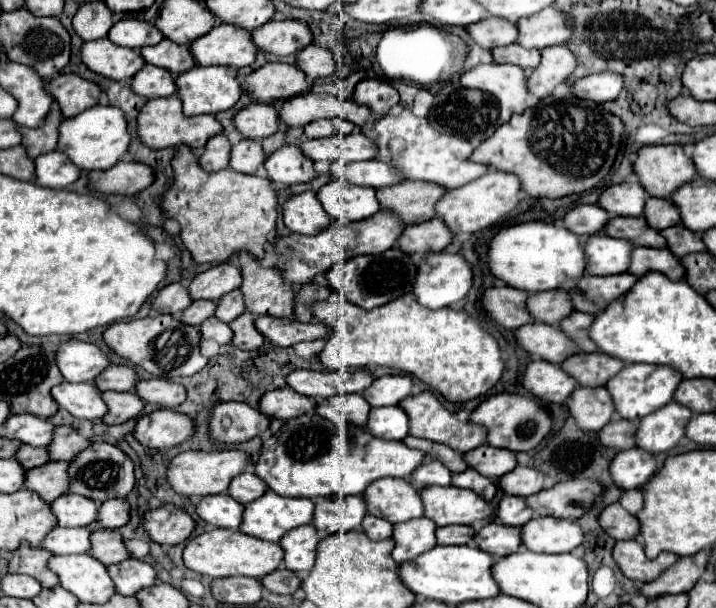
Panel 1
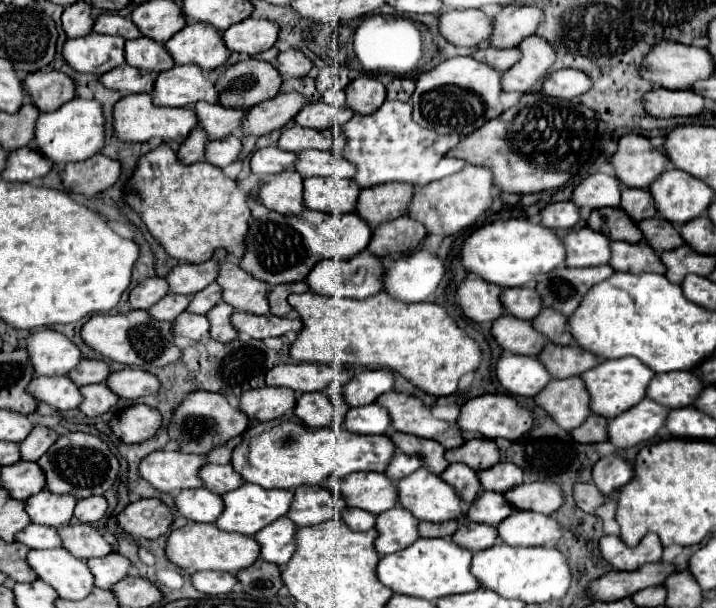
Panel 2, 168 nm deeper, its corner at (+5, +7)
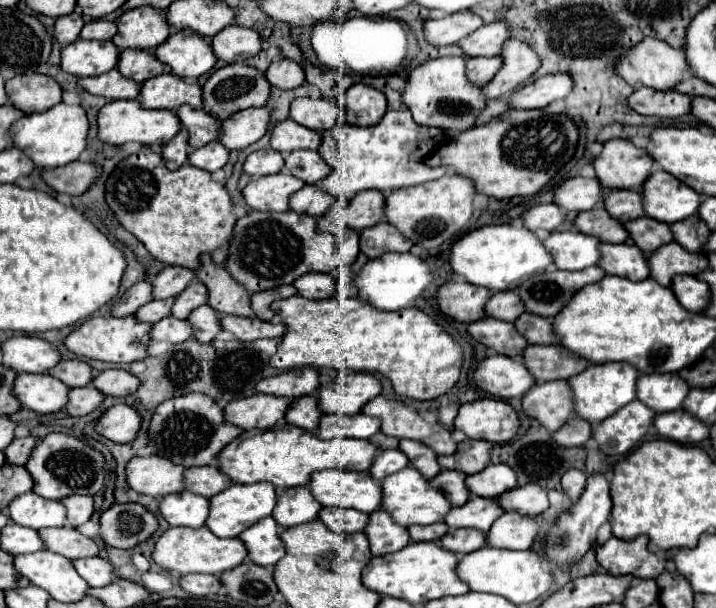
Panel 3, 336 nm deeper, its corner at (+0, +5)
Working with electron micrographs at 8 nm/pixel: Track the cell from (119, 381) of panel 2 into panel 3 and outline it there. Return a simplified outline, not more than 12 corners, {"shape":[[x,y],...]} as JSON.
{"shape":[[107,369],[91,385],[103,395],[127,397],[139,379],[123,369]]}

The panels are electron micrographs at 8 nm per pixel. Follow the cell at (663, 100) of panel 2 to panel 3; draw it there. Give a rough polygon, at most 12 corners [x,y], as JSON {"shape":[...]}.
{"shape":[[639,87],[627,105],[641,115],[675,119],[691,111],[691,97]]}

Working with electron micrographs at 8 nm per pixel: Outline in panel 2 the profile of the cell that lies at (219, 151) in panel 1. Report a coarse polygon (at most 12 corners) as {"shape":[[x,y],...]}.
{"shape":[[198,127],[178,151],[180,163],[204,161],[208,135]]}

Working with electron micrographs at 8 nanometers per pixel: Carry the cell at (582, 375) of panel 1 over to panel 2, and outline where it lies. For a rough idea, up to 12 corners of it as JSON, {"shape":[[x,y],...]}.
{"shape":[[548,345],[538,359],[556,379],[600,361],[582,347]]}

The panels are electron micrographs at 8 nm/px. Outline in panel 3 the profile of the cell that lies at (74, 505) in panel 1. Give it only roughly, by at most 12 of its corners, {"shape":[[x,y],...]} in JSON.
{"shape":[[33,491],[15,497],[13,523],[31,529],[63,527],[59,501]]}

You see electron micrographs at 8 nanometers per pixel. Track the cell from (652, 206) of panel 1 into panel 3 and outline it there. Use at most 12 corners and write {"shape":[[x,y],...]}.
{"shape":[[607,189],[603,205],[619,223],[643,215],[641,193]]}

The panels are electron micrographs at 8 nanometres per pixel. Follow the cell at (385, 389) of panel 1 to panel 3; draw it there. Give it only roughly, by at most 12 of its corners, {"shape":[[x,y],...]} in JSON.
{"shape":[[336,370],[321,413],[355,415],[381,393],[371,373]]}

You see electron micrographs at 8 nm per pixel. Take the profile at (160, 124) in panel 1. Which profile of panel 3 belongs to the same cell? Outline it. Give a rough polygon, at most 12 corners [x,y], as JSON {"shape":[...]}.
{"shape":[[137,99],[109,101],[97,137],[163,145],[181,123],[175,111],[149,111]]}

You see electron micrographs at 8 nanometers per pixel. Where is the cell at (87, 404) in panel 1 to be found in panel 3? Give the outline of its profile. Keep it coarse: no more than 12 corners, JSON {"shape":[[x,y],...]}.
{"shape":[[19,373],[13,397],[23,409],[55,413],[69,387],[51,375]]}

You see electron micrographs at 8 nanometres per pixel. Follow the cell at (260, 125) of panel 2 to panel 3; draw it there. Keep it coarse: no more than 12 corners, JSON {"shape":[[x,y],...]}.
{"shape":[[251,107],[221,123],[219,143],[241,151],[269,127],[269,109]]}

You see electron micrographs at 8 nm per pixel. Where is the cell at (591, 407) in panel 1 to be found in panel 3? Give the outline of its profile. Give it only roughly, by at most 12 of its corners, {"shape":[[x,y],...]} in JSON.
{"shape":[[567,381],[539,383],[521,401],[551,433],[573,413]]}

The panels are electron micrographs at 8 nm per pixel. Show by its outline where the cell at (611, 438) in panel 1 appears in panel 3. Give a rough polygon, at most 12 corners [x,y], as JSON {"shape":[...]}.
{"shape":[[579,417],[551,437],[563,447],[583,447],[591,425]]}

